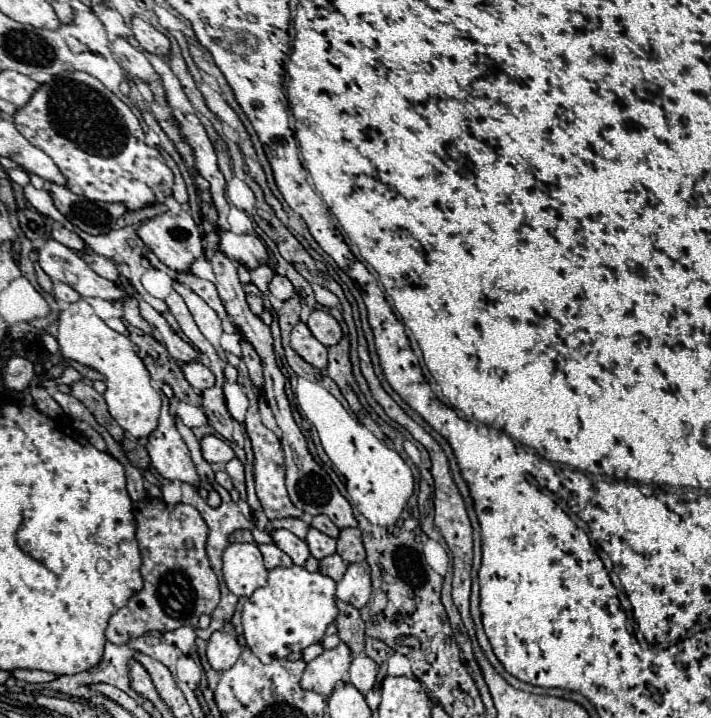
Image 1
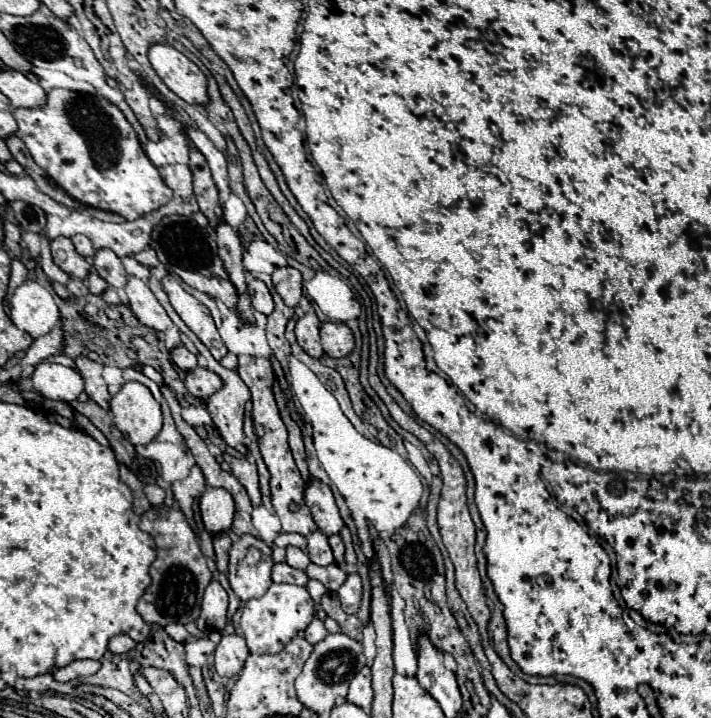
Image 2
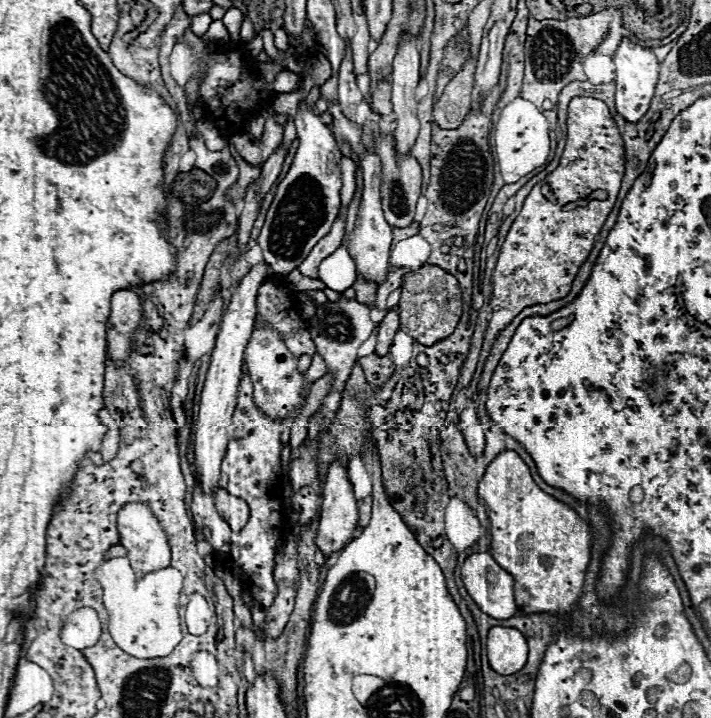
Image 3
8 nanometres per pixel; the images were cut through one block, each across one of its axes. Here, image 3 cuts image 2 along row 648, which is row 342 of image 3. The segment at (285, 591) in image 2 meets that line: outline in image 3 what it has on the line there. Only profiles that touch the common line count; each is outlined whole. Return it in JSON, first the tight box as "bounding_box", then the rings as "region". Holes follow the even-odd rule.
{"bounding_box":[246,326,304,418],"region":[[[256,326],[252,332],[252,338],[248,342],[246,348],[246,366],[248,366],[248,374],[254,382],[254,400],[256,404],[262,408],[262,412],[266,412],[268,416],[276,418],[286,418],[288,412],[292,410],[302,410],[304,406],[304,398],[302,398],[302,390],[304,390],[304,374],[298,374],[296,364],[298,358],[294,358],[288,348],[284,346],[284,342],[278,338],[276,330],[270,328],[260,328]]]}

